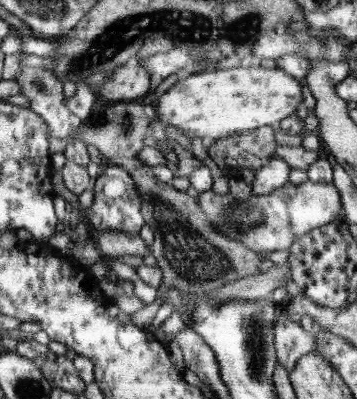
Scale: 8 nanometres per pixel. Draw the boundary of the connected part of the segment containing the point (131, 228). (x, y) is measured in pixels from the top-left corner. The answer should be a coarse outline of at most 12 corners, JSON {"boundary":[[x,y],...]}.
{"boundary":[[105,164],[86,215],[93,236],[138,236],[139,192],[122,167]]}

